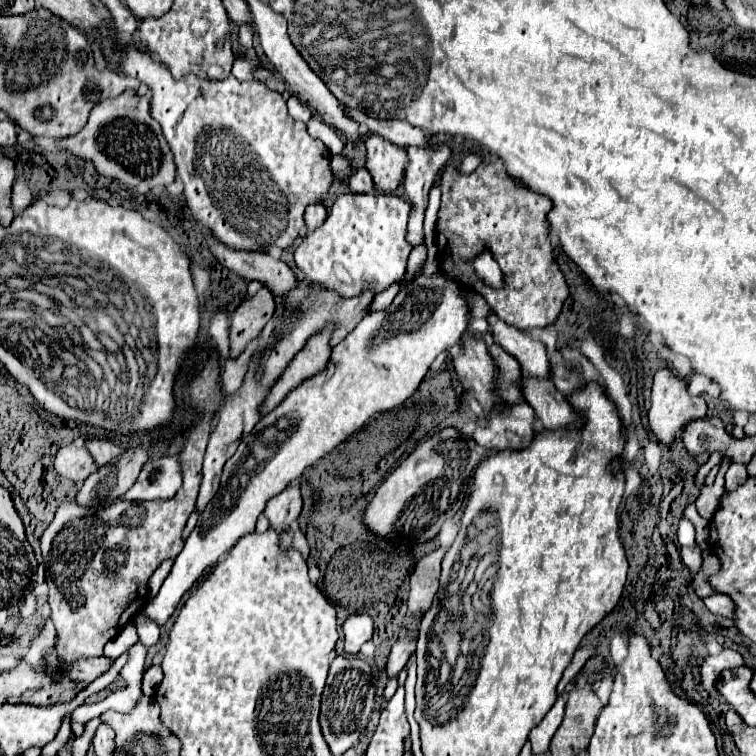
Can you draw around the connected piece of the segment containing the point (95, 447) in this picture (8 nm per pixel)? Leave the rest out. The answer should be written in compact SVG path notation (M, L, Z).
M90 438L90 440L86 440L86 448L90 450L90 454L92 454L92 458L94 458L94 462L98 466L110 462L112 458L120 456L120 452L122 452L118 444L114 444L112 440L104 440L104 438Z

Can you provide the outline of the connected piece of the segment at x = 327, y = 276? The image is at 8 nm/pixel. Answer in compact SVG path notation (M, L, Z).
M340 194L326 222L310 232L296 248L296 266L316 286L354 296L360 290L386 290L406 272L410 246L406 242L410 204L394 194Z

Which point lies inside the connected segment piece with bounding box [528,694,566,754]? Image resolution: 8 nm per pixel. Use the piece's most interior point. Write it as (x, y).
(541, 736)

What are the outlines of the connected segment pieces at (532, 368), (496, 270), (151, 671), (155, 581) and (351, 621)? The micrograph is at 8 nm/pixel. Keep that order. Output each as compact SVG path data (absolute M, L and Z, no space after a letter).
M490 314L486 320L490 324L492 340L518 360L522 376L548 378L548 356L540 340L534 340L530 338L530 334L524 334L522 330L508 326L496 314Z
M484 250L484 254L480 254L476 260L472 260L472 266L474 266L476 274L484 282L488 282L488 286L504 286L504 278L500 274L500 266L492 258L492 254L488 254L488 250Z
M152 665L149 669L146 669L142 681L142 691L146 696L153 696L156 691L156 686L160 684L163 679L163 671L161 666Z
M174 559L165 560L151 576L148 582L150 596L153 597L158 593L163 581L170 573L173 563Z
M366 612L364 614L352 614L342 624L342 630L346 636L346 648L344 650L348 654L356 656L360 652L360 646L372 638L372 618Z

